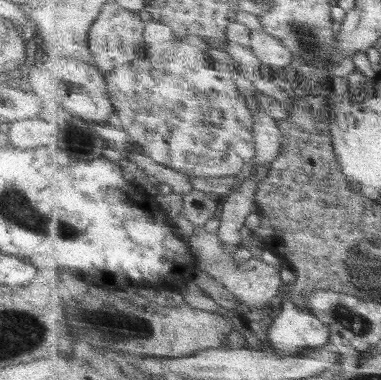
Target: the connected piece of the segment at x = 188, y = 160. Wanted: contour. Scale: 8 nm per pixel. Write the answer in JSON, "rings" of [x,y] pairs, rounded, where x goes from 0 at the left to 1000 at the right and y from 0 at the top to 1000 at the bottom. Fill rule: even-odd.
{"rings":[[[480,103],[402,118],[391,124],[391,142],[320,168],[307,184],[291,187],[286,205],[291,226],[302,226],[286,237],[291,253],[302,253],[297,268],[307,274],[328,337],[412,426],[501,463],[598,466],[656,447],[675,408],[667,342],[677,318],[648,274],[648,258],[627,242],[627,200],[619,200],[619,189],[585,189],[585,179],[564,179],[564,147],[554,147],[554,137],[501,121]]]}

